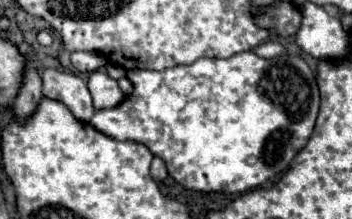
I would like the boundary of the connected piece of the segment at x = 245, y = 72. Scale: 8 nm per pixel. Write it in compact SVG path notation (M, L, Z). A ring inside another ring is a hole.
M240 52L234 54L230 58L200 58L194 64L188 66L174 66L174 68L166 68L160 72L154 70L128 70L126 72L128 80L134 86L134 92L130 96L126 96L118 106L114 108L104 108L104 110L96 110L96 114L92 116L90 124L96 126L102 134L108 134L116 140L136 140L140 144L144 144L148 150L152 150L154 156L160 156L166 162L168 174L182 184L186 190L192 192L226 192L226 194L244 194L252 188L258 188L260 184L274 180L276 176L284 174L290 166L290 162L296 158L296 154L306 146L312 130L314 130L314 122L318 116L318 108L320 108L320 92L318 92L318 84L316 78L310 70L310 66L300 58L300 56L290 56L290 54L282 54L280 58L274 60L266 60L256 56L254 52Z

